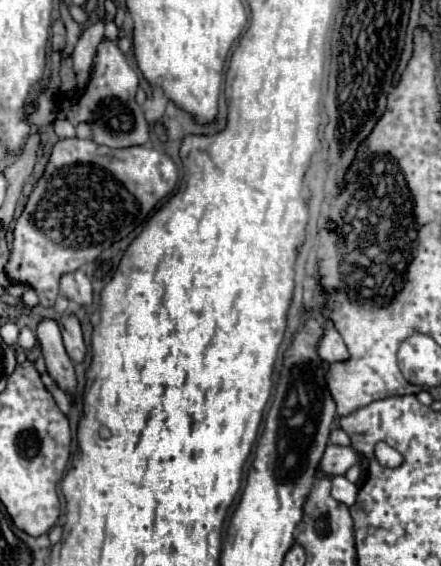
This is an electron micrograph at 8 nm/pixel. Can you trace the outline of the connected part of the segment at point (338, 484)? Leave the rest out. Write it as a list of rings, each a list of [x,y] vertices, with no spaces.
[[[331,477],[331,481],[333,481],[331,495],[337,501],[345,503],[347,507],[351,507],[355,503],[355,497],[357,497],[357,485],[351,483],[351,481],[347,481],[345,477]]]

